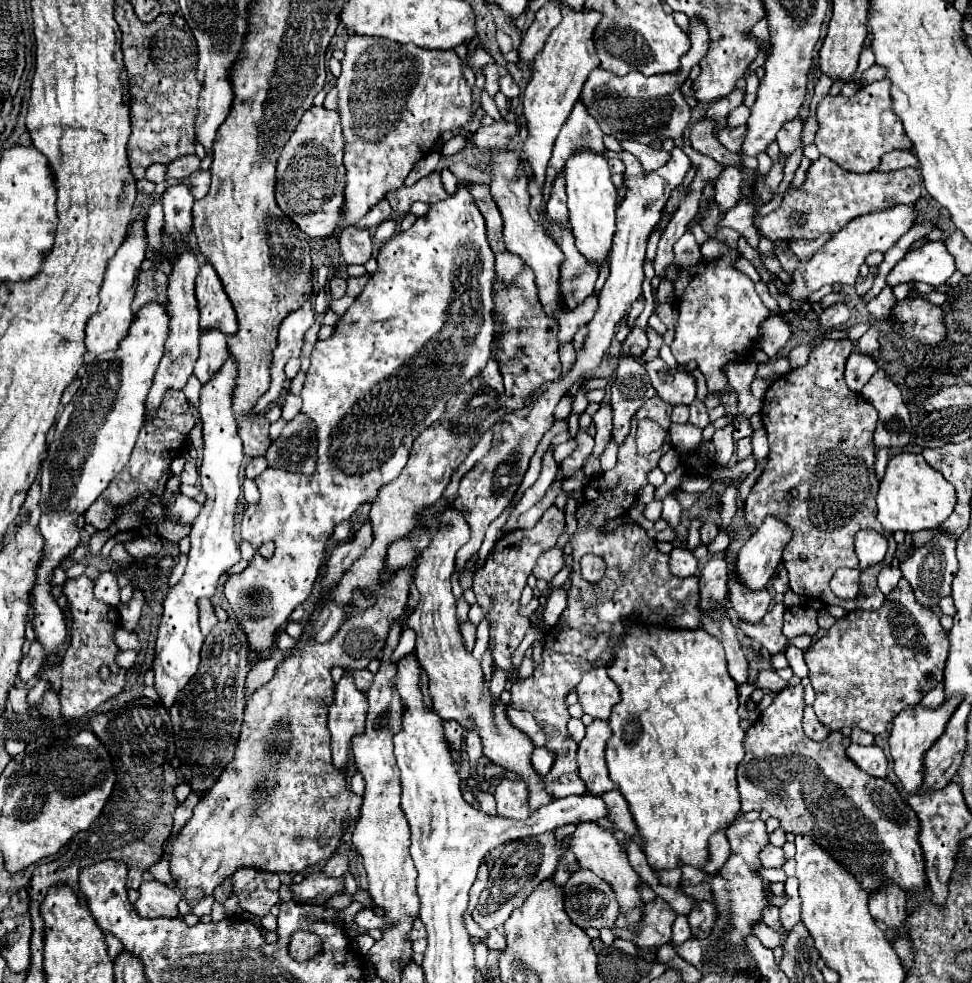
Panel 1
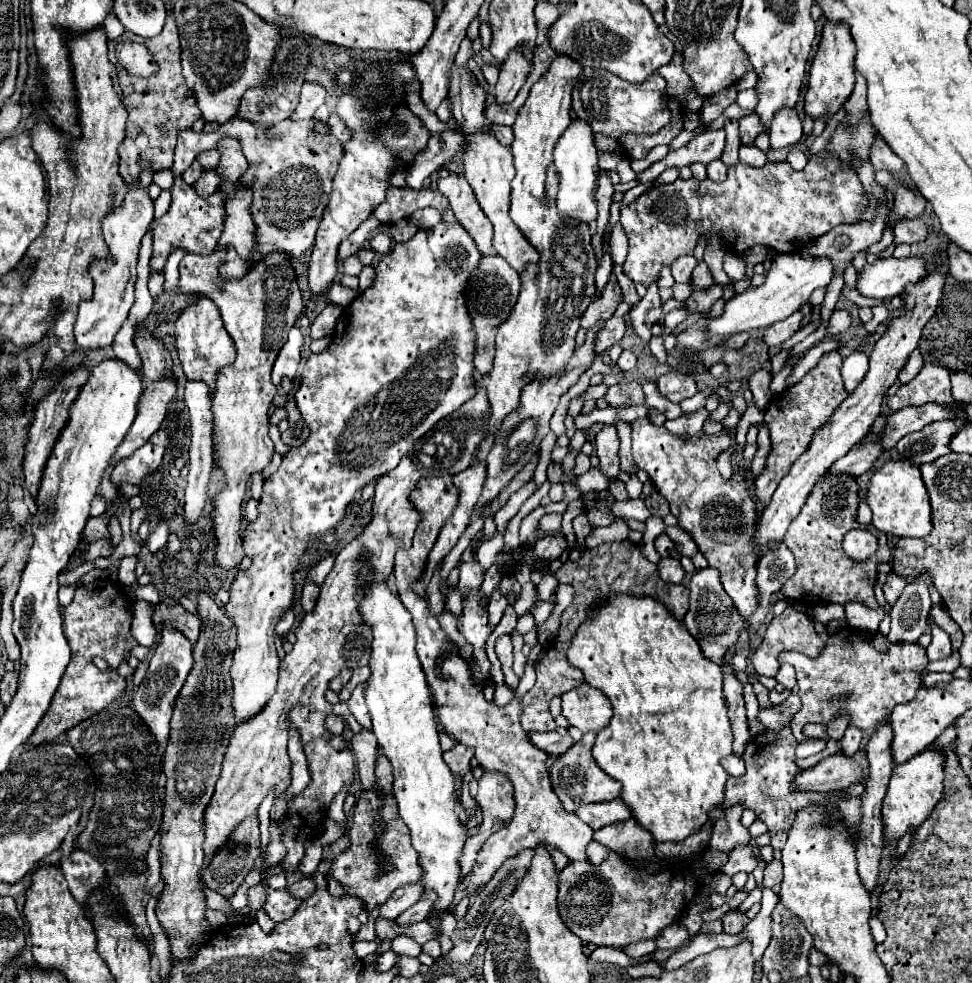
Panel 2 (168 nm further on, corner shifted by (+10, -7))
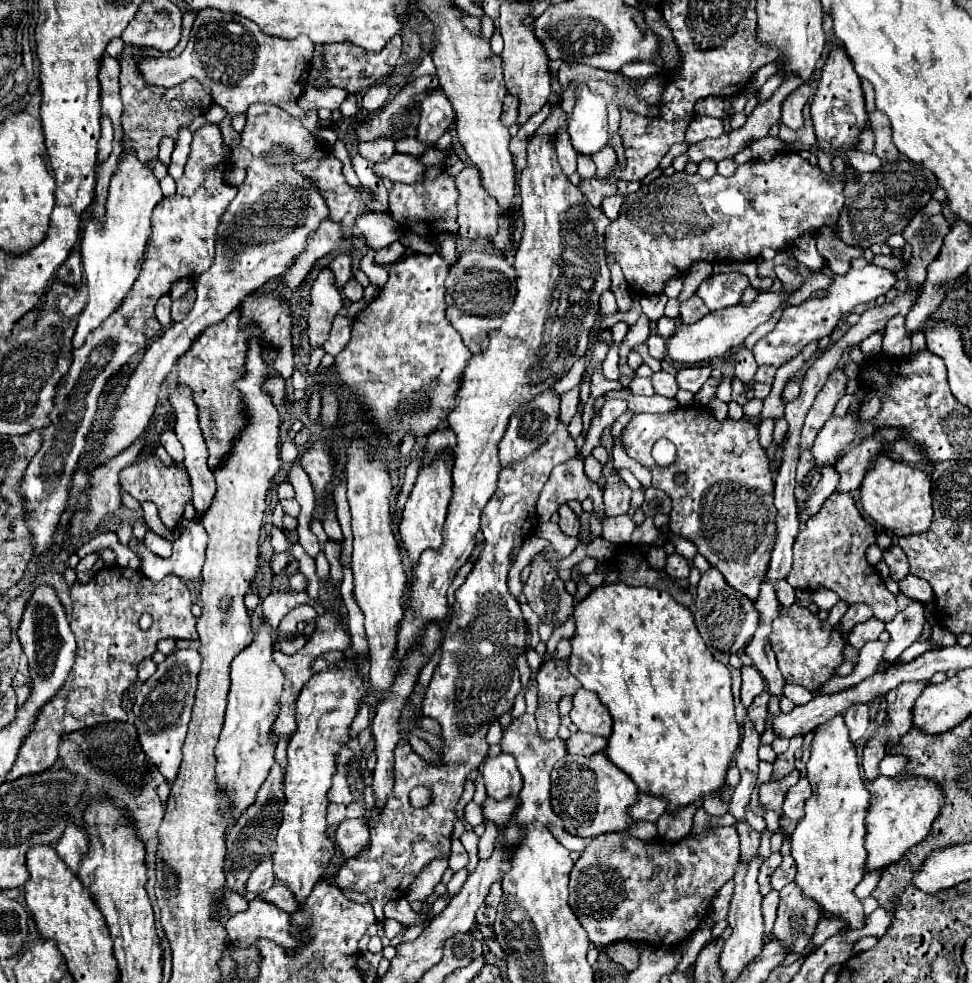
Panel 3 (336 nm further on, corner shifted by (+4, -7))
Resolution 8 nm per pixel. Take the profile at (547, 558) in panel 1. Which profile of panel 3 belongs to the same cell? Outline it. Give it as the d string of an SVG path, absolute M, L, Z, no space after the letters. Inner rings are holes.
M562 504L562 506L558 508L558 514L560 514L558 526L560 526L562 534L566 534L566 536L578 536L578 532L580 532L580 522L578 522L578 518L574 516L574 512L572 512L566 504Z

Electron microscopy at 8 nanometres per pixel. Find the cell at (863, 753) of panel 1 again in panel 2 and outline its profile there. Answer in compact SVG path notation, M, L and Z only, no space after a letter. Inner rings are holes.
M832 754L820 760L816 766L800 772L792 788L798 792L832 792L848 790L848 786L860 782L862 768L844 754Z

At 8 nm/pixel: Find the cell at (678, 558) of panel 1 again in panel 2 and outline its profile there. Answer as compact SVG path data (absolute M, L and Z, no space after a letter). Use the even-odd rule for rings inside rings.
M662 558L658 562L658 570L660 570L660 578L672 584L680 584L684 578L684 568L680 566L680 560L676 558Z

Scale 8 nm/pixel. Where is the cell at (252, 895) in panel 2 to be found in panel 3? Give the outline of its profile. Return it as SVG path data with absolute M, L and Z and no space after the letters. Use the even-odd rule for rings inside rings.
M266 860L262 862L258 868L254 868L254 872L248 878L246 890L252 894L260 894L266 892L270 886L274 884L274 874L272 874L272 862Z

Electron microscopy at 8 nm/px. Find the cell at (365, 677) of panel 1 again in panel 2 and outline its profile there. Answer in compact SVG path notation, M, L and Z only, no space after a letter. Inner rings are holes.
M342 670L338 676L334 676L334 678L330 680L328 688L330 688L330 690L334 690L334 692L340 692L340 690L348 684L350 676L352 676L352 670Z

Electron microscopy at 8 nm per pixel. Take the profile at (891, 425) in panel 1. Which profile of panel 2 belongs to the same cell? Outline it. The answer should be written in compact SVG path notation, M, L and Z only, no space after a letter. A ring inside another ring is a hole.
M884 416L876 418L868 438L864 444L854 446L844 458L840 458L840 462L836 462L836 466L832 466L832 470L828 472L830 476L840 476L840 474L848 474L848 476L862 476L866 470L870 470L872 462L882 454L878 440L880 430L884 428Z

